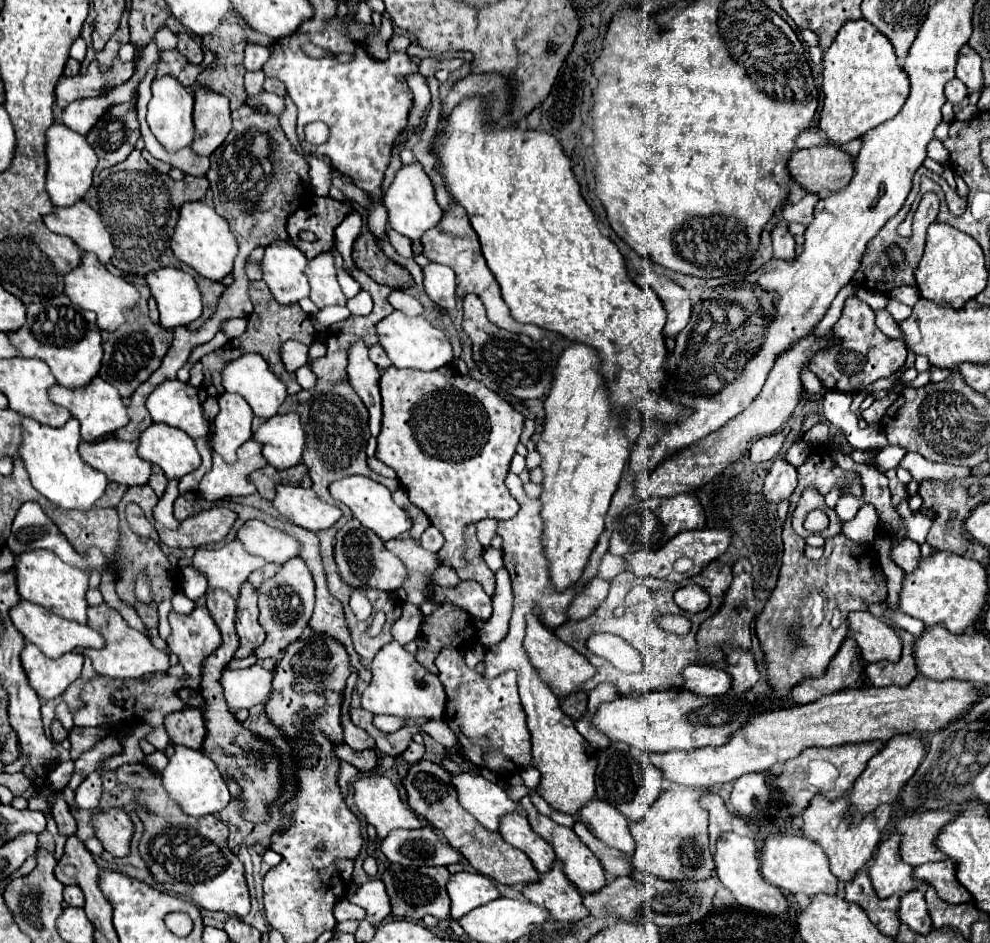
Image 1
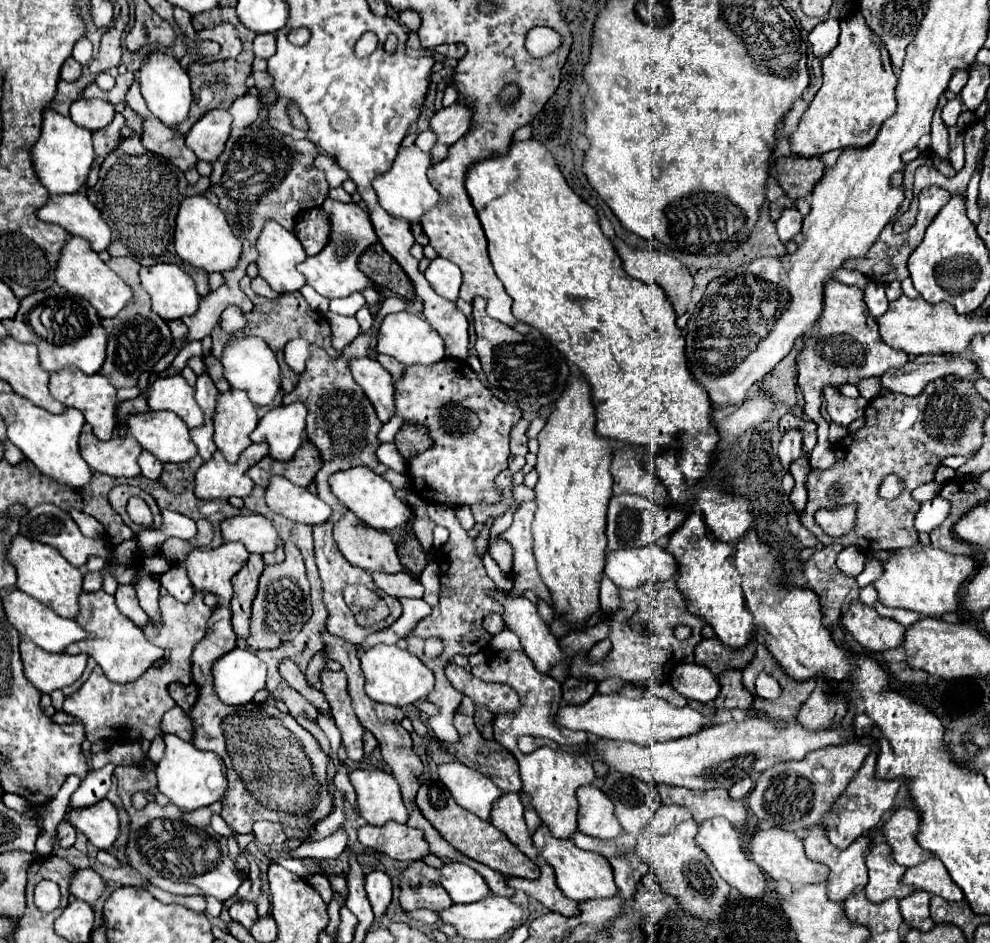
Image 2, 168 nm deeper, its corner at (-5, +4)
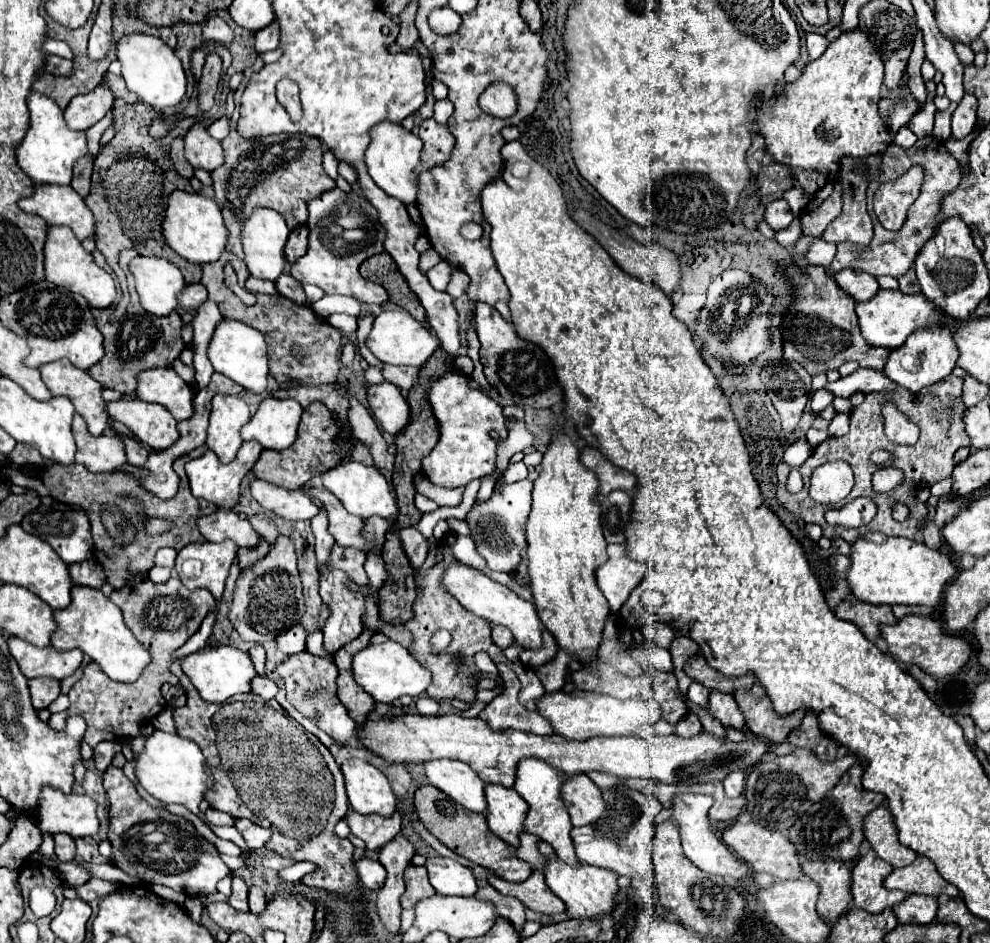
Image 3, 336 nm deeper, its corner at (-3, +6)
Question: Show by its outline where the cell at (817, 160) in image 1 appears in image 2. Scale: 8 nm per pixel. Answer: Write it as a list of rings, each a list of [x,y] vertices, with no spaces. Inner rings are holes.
[[[782,157],[774,163],[776,179],[784,193],[790,199],[800,199],[812,193],[814,183],[824,175],[824,167],[820,159],[804,159],[804,157]]]

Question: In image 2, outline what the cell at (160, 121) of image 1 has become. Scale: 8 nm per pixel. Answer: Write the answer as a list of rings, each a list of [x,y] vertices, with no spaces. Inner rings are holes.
[[[150,51],[144,57],[142,67],[136,73],[136,79],[140,83],[140,93],[146,99],[148,109],[152,111],[152,115],[156,115],[164,125],[172,127],[182,123],[188,117],[188,109],[192,103],[192,91],[190,91],[190,79],[186,69],[182,69],[182,65],[178,63],[176,57],[166,55],[162,51]]]

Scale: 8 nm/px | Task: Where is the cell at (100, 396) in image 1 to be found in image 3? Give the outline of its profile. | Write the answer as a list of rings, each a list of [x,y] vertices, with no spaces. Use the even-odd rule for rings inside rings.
[[[58,359],[50,365],[42,365],[40,373],[52,395],[64,395],[74,403],[92,435],[102,435],[108,429],[110,417],[106,411],[106,401],[102,399],[104,387],[84,369],[74,367],[66,359]]]

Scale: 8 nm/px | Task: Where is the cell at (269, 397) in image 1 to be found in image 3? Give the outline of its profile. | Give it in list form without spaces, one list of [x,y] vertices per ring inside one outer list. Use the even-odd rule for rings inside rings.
[[[220,321],[216,325],[214,337],[210,341],[208,347],[208,359],[212,361],[216,373],[226,375],[228,379],[236,381],[238,385],[244,387],[244,391],[250,393],[264,393],[266,385],[268,385],[268,347],[266,347],[266,339],[260,331],[248,327],[246,323],[238,323],[238,321]]]

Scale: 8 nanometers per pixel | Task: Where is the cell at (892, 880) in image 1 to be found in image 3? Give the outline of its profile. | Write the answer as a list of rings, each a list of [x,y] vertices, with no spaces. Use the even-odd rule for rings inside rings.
[[[872,849],[858,859],[856,867],[852,869],[852,895],[858,909],[880,913],[906,897],[902,891],[888,891],[884,887],[884,879],[892,873],[892,869],[894,867],[882,861]]]

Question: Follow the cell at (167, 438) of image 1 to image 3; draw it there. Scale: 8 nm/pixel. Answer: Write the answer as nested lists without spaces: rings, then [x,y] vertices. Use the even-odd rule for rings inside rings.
[[[118,399],[108,403],[108,415],[124,423],[138,437],[138,441],[142,441],[146,447],[154,451],[164,451],[180,439],[180,433],[176,429],[176,419],[166,411],[166,407],[158,403],[144,403],[140,399]]]

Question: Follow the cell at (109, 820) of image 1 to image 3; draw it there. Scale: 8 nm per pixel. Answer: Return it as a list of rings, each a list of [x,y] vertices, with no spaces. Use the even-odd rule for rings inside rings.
[[[42,789],[36,823],[46,833],[68,833],[70,837],[92,837],[100,829],[96,801],[88,795],[64,795],[54,789]]]

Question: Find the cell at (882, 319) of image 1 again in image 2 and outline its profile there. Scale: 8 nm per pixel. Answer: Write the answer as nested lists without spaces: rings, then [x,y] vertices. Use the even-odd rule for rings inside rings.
[[[868,281],[866,283],[866,289],[864,289],[864,303],[868,307],[868,311],[878,317],[878,315],[884,315],[886,309],[888,309],[888,299],[884,295],[884,287],[874,283],[874,281]]]

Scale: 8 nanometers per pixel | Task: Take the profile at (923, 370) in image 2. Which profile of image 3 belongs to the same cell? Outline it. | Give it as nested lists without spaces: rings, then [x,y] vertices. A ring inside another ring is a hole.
[[[858,369],[848,377],[838,379],[836,383],[828,383],[824,389],[832,391],[836,397],[850,397],[858,391],[872,393],[872,391],[892,391],[898,385],[886,377],[882,369]]]

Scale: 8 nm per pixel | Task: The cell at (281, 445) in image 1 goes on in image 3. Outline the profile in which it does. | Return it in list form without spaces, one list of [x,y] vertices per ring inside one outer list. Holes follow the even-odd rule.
[[[264,399],[248,425],[242,427],[242,439],[254,439],[264,449],[284,451],[296,441],[302,411],[304,409],[294,399]]]

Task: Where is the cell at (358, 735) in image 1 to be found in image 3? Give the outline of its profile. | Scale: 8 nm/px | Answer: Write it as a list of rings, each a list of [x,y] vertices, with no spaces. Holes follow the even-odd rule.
[[[308,651],[296,653],[290,657],[290,661],[280,663],[278,665],[278,673],[286,683],[286,691],[288,691],[288,701],[306,717],[320,717],[318,727],[324,729],[330,737],[334,737],[338,743],[348,743],[350,739],[356,737],[356,723],[350,719],[348,711],[344,709],[344,705],[338,699],[338,687],[336,687],[336,679],[338,679],[338,667],[334,665],[334,661],[330,661],[328,657],[316,657]],[[306,685],[312,687],[314,697],[310,701],[306,701]]]

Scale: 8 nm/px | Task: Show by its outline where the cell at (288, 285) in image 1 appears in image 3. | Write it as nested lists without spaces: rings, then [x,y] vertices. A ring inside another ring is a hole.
[[[256,209],[250,215],[246,225],[242,227],[242,245],[244,245],[244,253],[246,253],[244,261],[248,265],[250,275],[254,275],[258,279],[276,281],[280,275],[288,273],[290,263],[288,263],[286,253],[284,253],[288,235],[290,235],[290,231],[288,231],[280,213],[276,213],[272,209]]]

